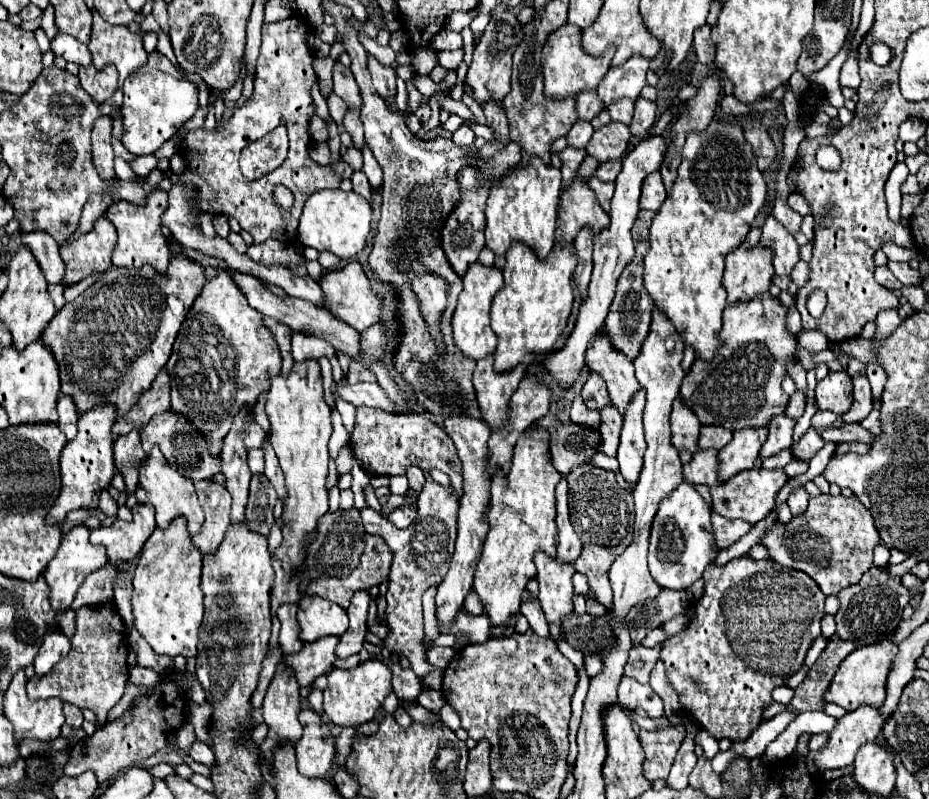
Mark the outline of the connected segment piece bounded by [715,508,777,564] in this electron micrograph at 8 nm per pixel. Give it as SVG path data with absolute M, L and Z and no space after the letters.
M777 508L769 514L769 518L763 518L759 520L741 540L737 540L733 546L729 546L727 550L721 550L715 564L725 564L727 560L733 560L737 556L743 556L747 554L759 540L761 540L761 532L765 532L765 528L769 528L769 524L775 524L777 522Z

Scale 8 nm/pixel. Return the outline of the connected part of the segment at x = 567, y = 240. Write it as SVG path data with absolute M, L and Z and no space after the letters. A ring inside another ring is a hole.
M575 176L573 186L569 186L559 198L555 242L559 246L571 246L581 228L591 228L593 236L597 236L605 226L609 226L609 216L599 206L591 188Z

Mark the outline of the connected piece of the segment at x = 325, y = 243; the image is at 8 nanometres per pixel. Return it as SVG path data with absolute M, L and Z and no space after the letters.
M317 190L313 192L301 214L301 224L299 224L299 242L303 246L311 246L315 250L329 250L335 256L349 260L353 258L367 240L367 234L371 230L371 204L357 192L349 190Z

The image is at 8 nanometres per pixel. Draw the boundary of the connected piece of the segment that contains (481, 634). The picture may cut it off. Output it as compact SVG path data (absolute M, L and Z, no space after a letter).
M461 608L461 612L453 618L453 624L449 624L449 630L451 634L465 634L469 644L481 644L489 638L489 620L485 614L473 616Z

